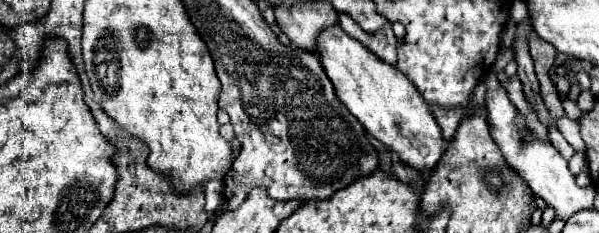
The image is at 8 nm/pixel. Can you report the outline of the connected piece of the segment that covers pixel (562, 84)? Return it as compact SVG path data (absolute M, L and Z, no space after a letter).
M549 69L549 77L553 80L553 83L557 86L557 89L562 94L564 98L568 97L568 92L570 89L570 84L567 79L559 76L555 69Z

